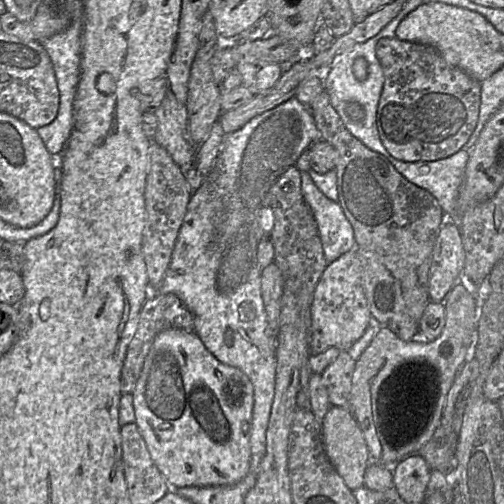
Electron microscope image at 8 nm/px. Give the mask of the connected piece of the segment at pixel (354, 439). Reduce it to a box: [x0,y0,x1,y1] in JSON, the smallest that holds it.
[321,406,368,491]

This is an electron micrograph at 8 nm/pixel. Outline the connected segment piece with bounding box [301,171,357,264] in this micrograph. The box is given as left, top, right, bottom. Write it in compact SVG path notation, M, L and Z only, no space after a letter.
M301 172L302 192L305 202L314 214L327 263L342 254L355 250L353 226L339 202L326 197L313 182L309 172Z

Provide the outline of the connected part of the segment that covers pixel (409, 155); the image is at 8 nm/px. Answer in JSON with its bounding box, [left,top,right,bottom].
[376,38,480,162]

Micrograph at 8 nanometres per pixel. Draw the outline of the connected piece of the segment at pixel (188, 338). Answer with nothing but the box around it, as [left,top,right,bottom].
[131,329,253,489]

